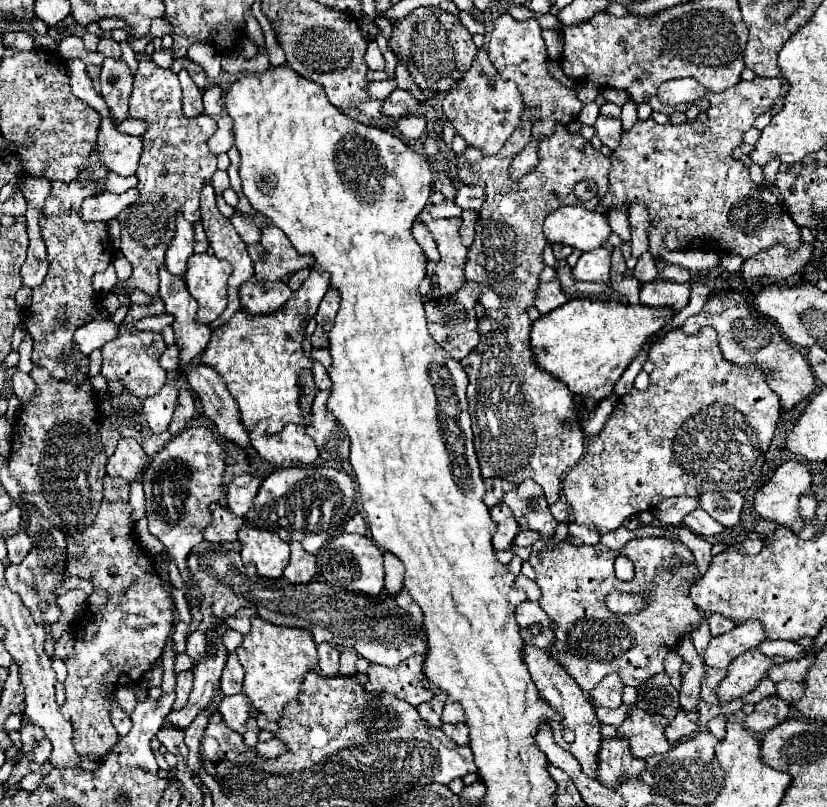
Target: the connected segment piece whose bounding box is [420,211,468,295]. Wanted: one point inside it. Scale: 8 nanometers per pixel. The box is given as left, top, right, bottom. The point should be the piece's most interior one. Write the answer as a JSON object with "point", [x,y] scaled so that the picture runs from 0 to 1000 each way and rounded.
{"point":[548,316]}

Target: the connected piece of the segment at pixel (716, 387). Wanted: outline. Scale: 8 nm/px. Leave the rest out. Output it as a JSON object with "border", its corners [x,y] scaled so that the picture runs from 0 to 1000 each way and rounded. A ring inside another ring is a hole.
{"border":[[[859,405],[849,408],[839,418],[830,418],[822,408],[815,408],[815,410],[805,413],[800,420],[793,420],[786,428],[784,445],[791,450],[791,460],[786,462],[786,477],[784,477],[784,482],[779,482],[779,485],[764,482],[759,489],[750,492],[750,497],[745,499],[740,514],[733,519],[733,527],[728,529],[728,534],[723,537],[723,542],[709,551],[709,559],[706,559],[701,574],[696,579],[692,579],[687,584],[687,589],[684,589],[684,601],[682,601],[684,608],[682,611],[684,611],[684,618],[687,618],[689,628],[692,628],[694,648],[699,648],[704,653],[718,653],[726,663],[733,663],[735,658],[747,656],[755,643],[759,643],[759,641],[764,641],[764,638],[769,638],[774,633],[786,633],[788,628],[793,628],[798,621],[803,621],[808,616],[820,616],[820,613],[846,616],[854,608],[878,611],[878,608],[900,608],[900,606],[907,606],[914,599],[914,594],[919,591],[924,564],[929,559],[929,551],[933,546],[938,524],[943,519],[941,492],[926,477],[924,462],[919,457],[909,457],[909,455],[907,457],[890,457],[890,452],[878,450],[875,442],[873,442],[873,437],[871,437],[871,430],[868,430],[866,410],[859,408]]]}

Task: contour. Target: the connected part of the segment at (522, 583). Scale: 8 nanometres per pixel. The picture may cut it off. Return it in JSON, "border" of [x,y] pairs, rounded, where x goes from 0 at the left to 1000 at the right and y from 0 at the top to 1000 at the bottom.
{"border":[[[626,713],[626,715],[624,715],[624,722],[626,722],[626,727],[631,727],[631,730],[636,732],[636,737],[638,737],[638,742],[643,742],[643,745],[648,745],[648,742],[653,742],[653,737],[655,737],[655,732],[651,730],[651,725],[648,725],[646,720],[641,720],[641,717],[636,717],[634,713]]]}

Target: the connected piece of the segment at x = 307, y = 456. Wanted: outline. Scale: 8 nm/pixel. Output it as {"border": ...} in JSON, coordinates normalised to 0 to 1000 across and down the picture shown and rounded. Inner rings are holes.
{"border":[[[316,522],[302,539],[305,554],[312,564],[331,574],[368,574],[375,576],[385,566],[385,556],[377,542],[370,539],[368,527],[346,527],[339,537],[324,539],[322,523]]]}

